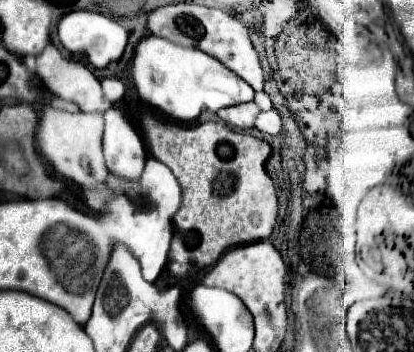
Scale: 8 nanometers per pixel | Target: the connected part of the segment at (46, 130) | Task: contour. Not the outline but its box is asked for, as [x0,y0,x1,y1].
[36,105,108,189]

